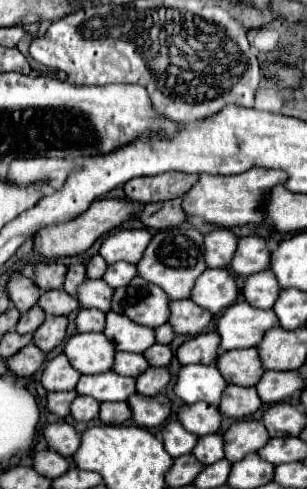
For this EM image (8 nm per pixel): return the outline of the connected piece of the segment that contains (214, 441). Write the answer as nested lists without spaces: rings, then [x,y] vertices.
[[[211,434],[207,438],[199,438],[193,454],[195,454],[195,458],[199,458],[199,462],[203,462],[207,466],[207,464],[215,464],[221,458],[225,458],[223,448],[225,448],[223,436],[221,434]]]

